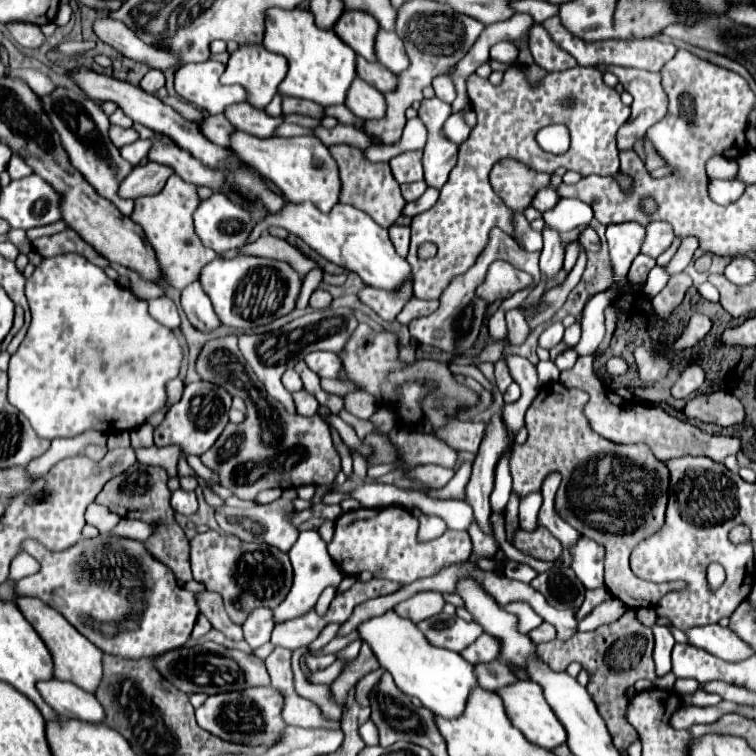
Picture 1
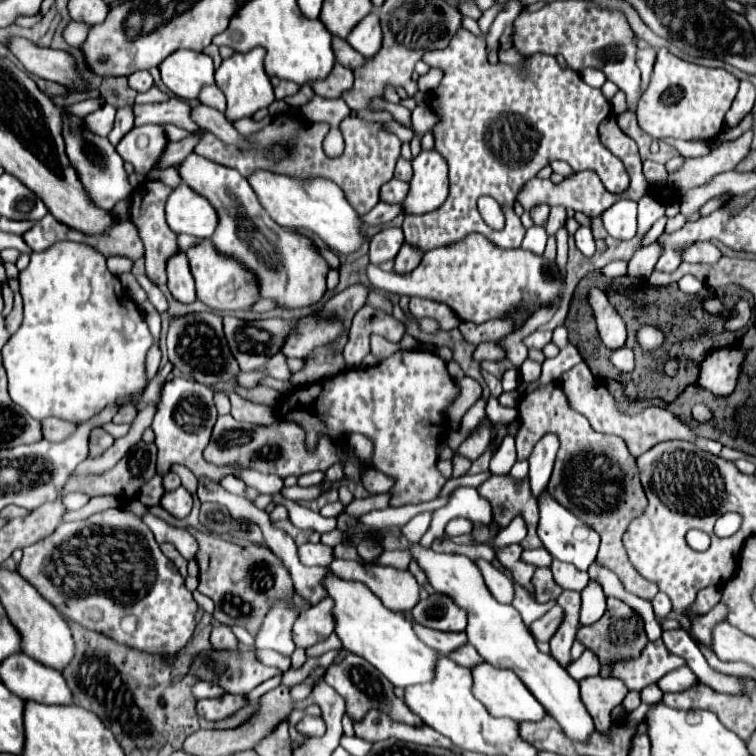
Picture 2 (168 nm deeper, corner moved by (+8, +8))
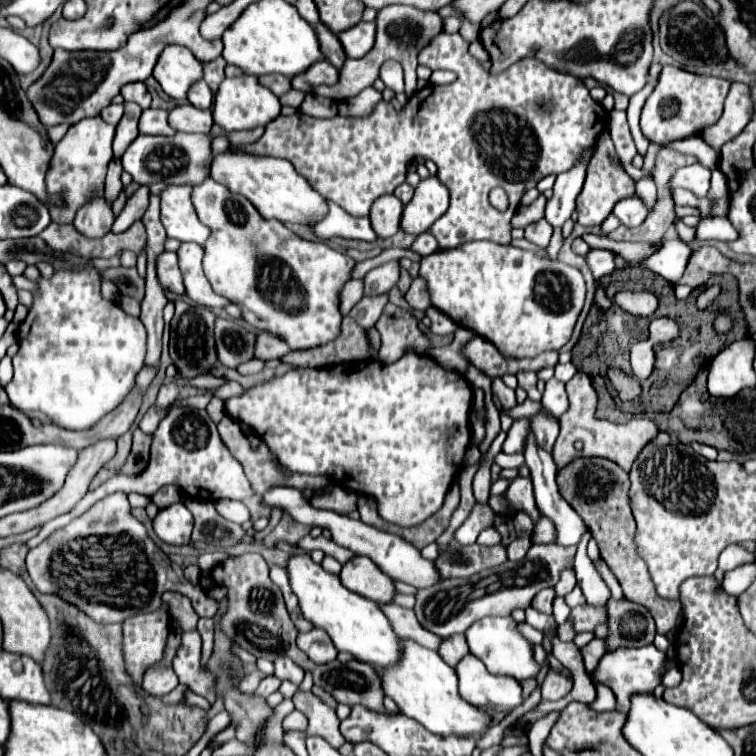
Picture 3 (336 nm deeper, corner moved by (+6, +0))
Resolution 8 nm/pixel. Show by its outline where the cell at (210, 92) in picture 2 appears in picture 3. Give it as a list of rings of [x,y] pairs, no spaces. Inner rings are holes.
[[[203,80],[195,82],[195,86],[191,86],[191,92],[189,92],[189,102],[195,108],[209,110],[211,104],[213,104],[213,92],[211,92],[211,88]]]

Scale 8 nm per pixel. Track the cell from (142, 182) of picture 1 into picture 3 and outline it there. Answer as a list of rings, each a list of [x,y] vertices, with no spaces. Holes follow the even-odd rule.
[[[241,74],[237,78],[225,78],[215,96],[215,110],[213,116],[217,118],[215,124],[221,126],[225,132],[235,130],[251,130],[257,126],[265,126],[267,122],[275,120],[281,114],[281,102],[271,90],[267,90],[257,76]]]

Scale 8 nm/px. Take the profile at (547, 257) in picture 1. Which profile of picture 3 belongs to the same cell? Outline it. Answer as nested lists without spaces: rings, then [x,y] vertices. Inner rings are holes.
[[[593,148],[583,154],[583,162],[579,162],[571,170],[557,176],[553,186],[553,196],[547,200],[547,208],[545,208],[545,220],[553,228],[561,228],[575,212],[575,200],[581,192],[581,186],[585,180],[585,168],[591,154],[593,154]]]

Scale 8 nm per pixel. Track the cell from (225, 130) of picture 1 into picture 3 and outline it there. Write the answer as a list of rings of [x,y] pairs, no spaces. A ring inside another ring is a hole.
[[[147,108],[141,114],[139,120],[139,134],[161,134],[161,136],[171,136],[177,134],[169,122],[167,122],[167,110],[155,110],[155,108]]]

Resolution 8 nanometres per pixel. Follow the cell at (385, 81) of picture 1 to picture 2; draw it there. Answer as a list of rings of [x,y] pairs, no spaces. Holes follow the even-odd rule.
[[[333,36],[331,46],[333,46],[333,52],[335,52],[337,62],[343,64],[343,66],[347,66],[347,68],[351,68],[351,70],[357,68],[357,66],[361,66],[361,62],[365,62],[365,58],[363,58],[361,54],[357,54],[357,50],[353,50],[353,48],[347,44],[347,40],[343,40],[343,38]]]

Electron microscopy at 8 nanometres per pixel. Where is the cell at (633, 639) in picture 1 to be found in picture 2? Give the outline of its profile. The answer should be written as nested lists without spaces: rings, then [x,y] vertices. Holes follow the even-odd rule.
[[[607,598],[607,612],[603,614],[603,618],[591,626],[581,626],[577,638],[585,644],[585,648],[593,650],[599,656],[603,664],[601,676],[609,676],[609,662],[613,662],[615,658],[637,658],[637,654],[641,654],[641,650],[649,642],[643,628],[643,618],[617,598]]]

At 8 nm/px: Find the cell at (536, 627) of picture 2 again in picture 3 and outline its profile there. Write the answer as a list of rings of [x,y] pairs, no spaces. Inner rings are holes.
[[[585,604],[585,606],[573,608],[569,614],[569,620],[573,622],[575,632],[593,632],[593,628],[599,622],[607,622],[607,614],[605,614],[605,610]]]

